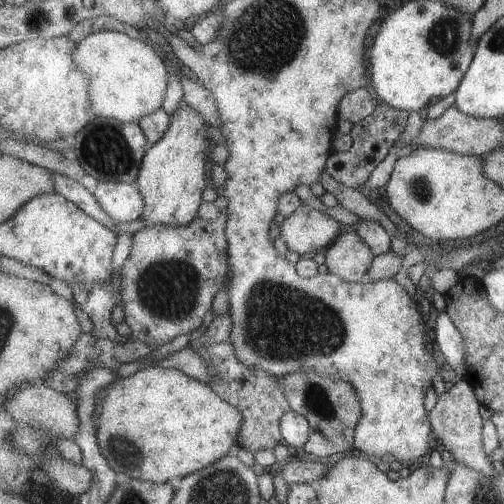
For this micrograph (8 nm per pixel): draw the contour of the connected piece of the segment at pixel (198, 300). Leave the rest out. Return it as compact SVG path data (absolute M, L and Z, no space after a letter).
M227 196L212 202L203 201L195 220L189 226L147 226L132 236L132 249L121 267L121 297L127 324L131 327L130 339L157 346L173 342L183 334L201 331L205 314L213 310L219 290L225 286L229 267L229 239L226 231L229 218Z

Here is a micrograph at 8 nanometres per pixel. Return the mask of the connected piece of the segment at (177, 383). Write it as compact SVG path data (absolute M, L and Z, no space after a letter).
M151 366L109 386L99 424L102 453L121 477L166 483L177 482L234 453L243 414L208 384L179 369Z

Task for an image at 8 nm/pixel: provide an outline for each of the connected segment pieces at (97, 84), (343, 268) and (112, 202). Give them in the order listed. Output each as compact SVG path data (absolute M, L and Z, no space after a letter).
M102 30L77 43L73 60L91 78L91 108L97 116L117 119L127 124L157 112L164 103L169 86L170 67L160 50L147 39Z
M344 229L344 232L325 251L325 264L329 273L336 274L339 278L343 278L345 282L363 283L369 282L368 274L375 257L371 247L359 236L355 229Z
M101 182L94 193L103 210L117 223L136 221L145 212L145 200L135 183Z

